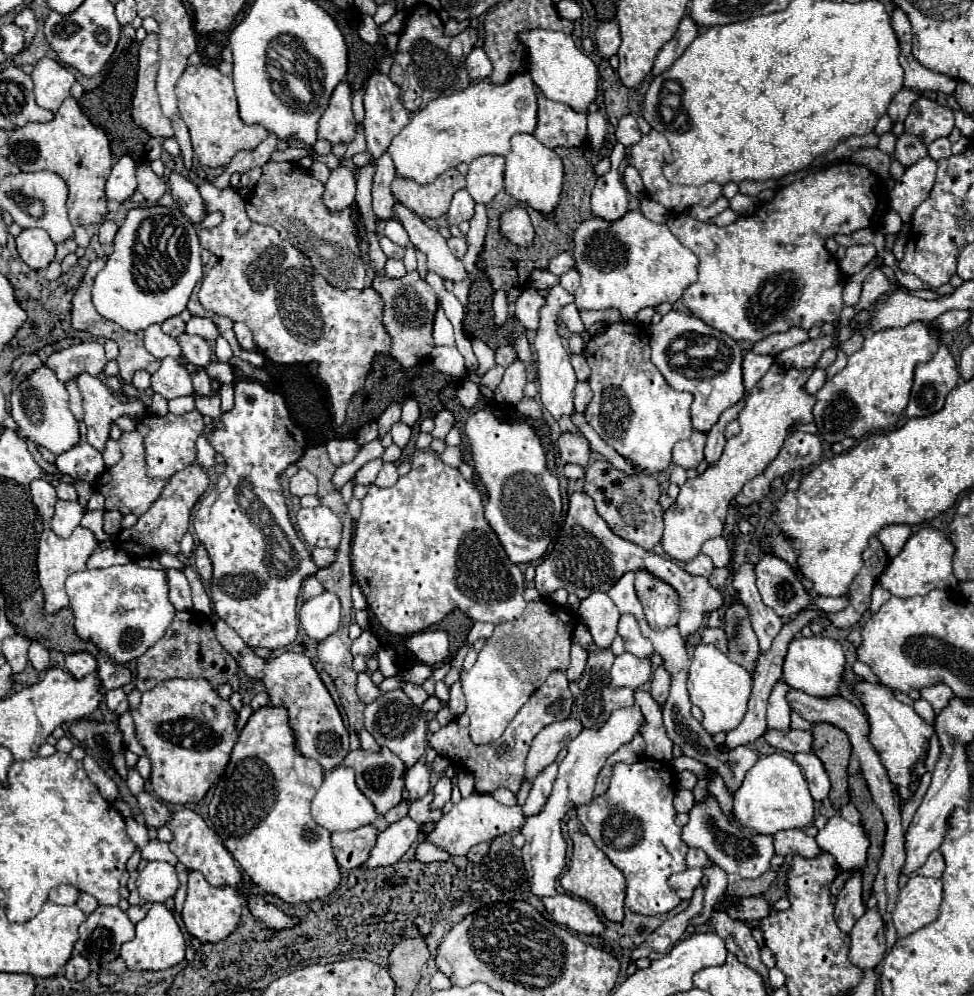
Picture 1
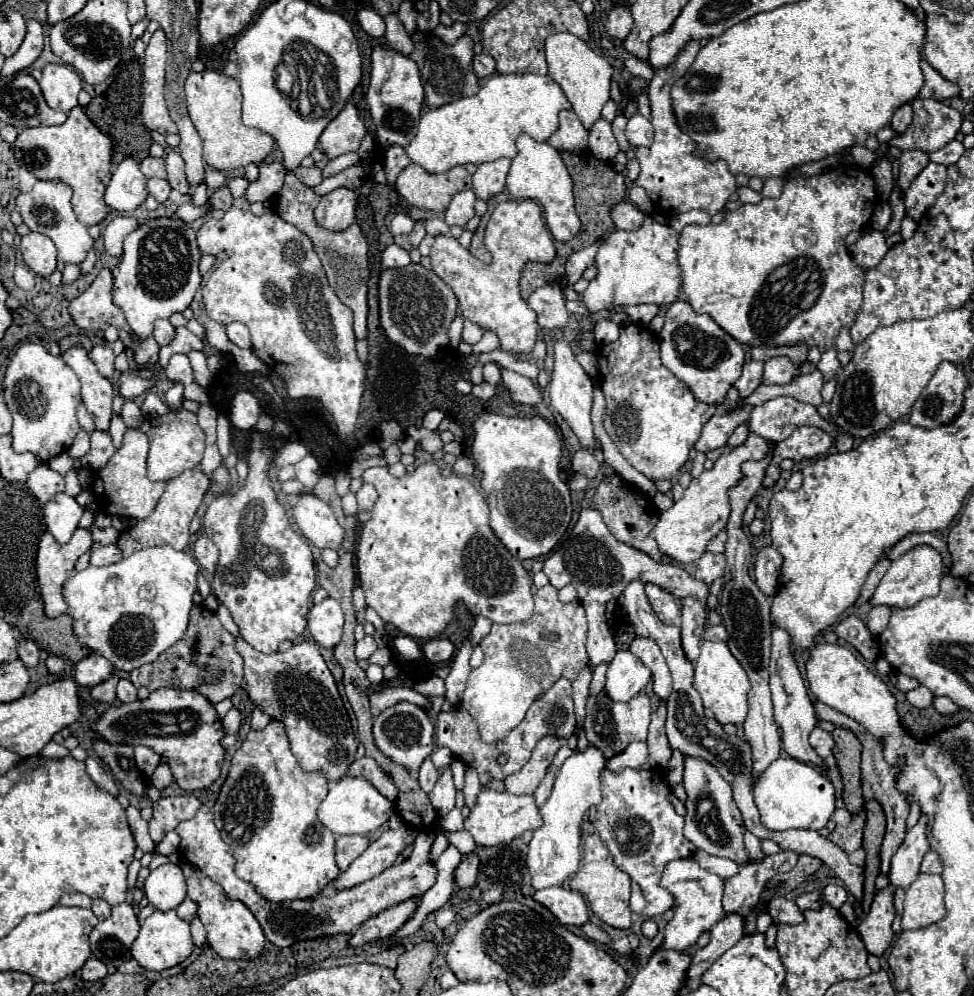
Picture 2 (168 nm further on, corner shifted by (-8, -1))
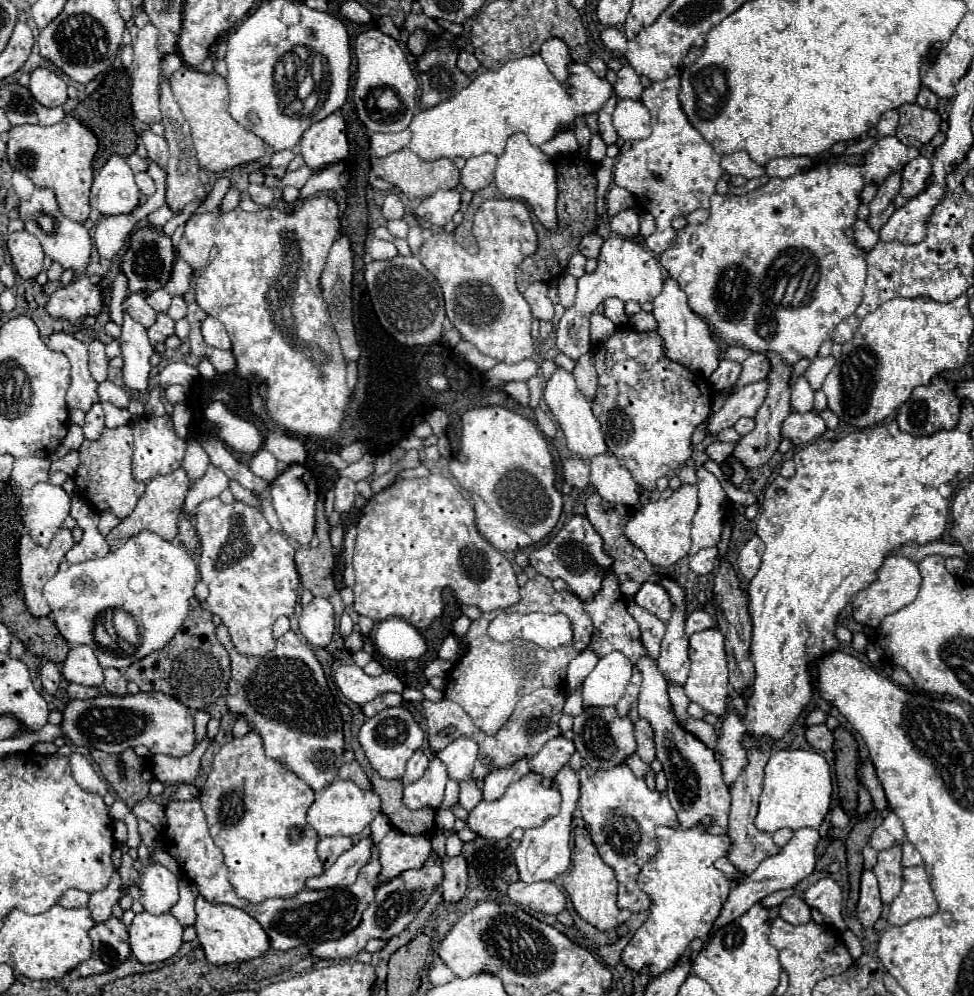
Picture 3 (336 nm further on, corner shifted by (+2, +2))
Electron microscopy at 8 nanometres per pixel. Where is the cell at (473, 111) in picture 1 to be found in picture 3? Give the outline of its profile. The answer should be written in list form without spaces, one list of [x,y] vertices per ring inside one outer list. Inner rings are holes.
[[[523,56],[507,62],[499,70],[487,70],[479,74],[457,96],[413,116],[409,124],[411,142],[409,148],[421,160],[439,158],[471,158],[491,152],[497,160],[503,156],[505,142],[511,134],[527,134],[533,146],[555,136],[557,126],[573,128],[575,116],[587,116],[597,112],[611,96],[611,84],[591,72],[585,64],[573,64],[569,92],[547,70],[541,56]]]

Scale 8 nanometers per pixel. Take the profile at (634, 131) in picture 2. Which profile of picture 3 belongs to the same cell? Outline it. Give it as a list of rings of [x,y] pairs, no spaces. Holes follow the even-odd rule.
[[[619,100],[613,112],[613,126],[623,140],[645,140],[651,134],[647,108],[637,100]]]

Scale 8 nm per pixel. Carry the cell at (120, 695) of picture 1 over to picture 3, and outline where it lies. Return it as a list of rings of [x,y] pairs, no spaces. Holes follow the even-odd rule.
[[[107,668],[105,670],[105,682],[103,682],[103,686],[105,686],[105,690],[109,694],[115,694],[115,696],[127,694],[127,680],[123,678],[123,674],[117,668]]]

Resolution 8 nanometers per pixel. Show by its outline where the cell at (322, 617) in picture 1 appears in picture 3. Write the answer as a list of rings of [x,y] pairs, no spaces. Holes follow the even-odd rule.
[[[317,596],[301,610],[299,630],[311,646],[325,648],[331,642],[331,636],[335,630],[333,624],[335,624],[333,606],[327,598]]]

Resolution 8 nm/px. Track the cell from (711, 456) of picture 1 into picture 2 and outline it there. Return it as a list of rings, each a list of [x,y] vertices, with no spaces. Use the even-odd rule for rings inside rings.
[[[747,361],[743,365],[741,377],[735,381],[735,387],[739,389],[741,397],[751,395],[761,385],[761,375],[763,375],[763,363],[761,361]]]

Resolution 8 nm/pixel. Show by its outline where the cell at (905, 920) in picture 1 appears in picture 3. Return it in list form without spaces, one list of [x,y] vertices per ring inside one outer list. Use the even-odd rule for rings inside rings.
[[[923,866],[903,870],[903,888],[891,902],[889,924],[903,926],[911,920],[937,914],[937,900],[929,884],[929,876]]]

